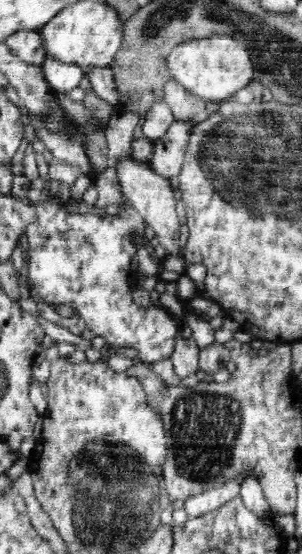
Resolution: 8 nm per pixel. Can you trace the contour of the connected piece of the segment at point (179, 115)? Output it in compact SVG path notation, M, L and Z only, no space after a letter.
M169 80L164 88L163 100L169 105L175 121L181 123L200 123L205 120L205 101L190 95L179 83Z

